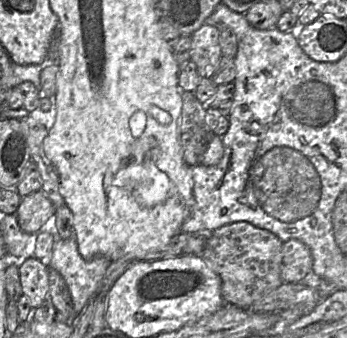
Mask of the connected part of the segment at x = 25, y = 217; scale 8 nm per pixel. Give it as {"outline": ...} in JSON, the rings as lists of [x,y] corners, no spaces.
{"outline":[[[38,190],[25,197],[17,209],[21,229],[26,233],[37,233],[54,215],[56,208],[43,190]]]}

